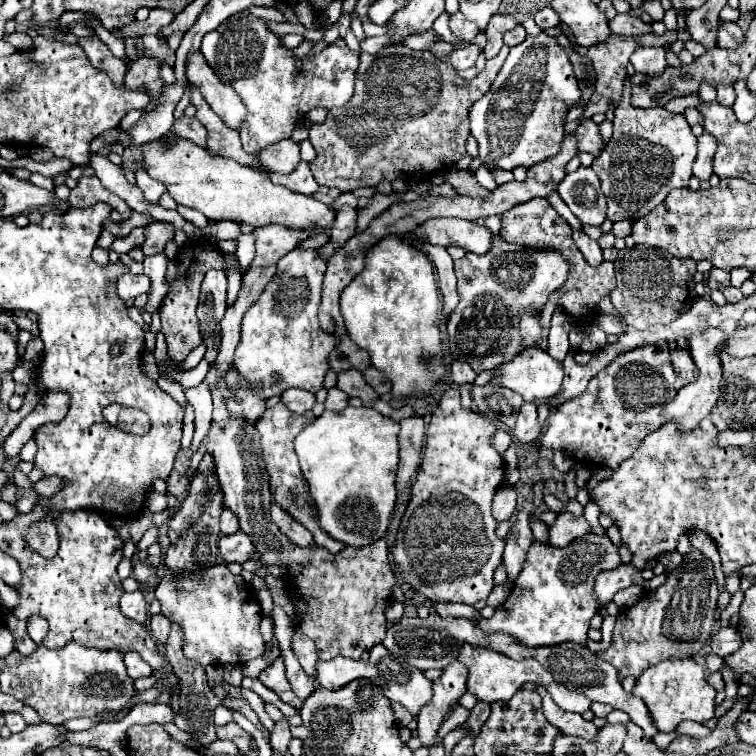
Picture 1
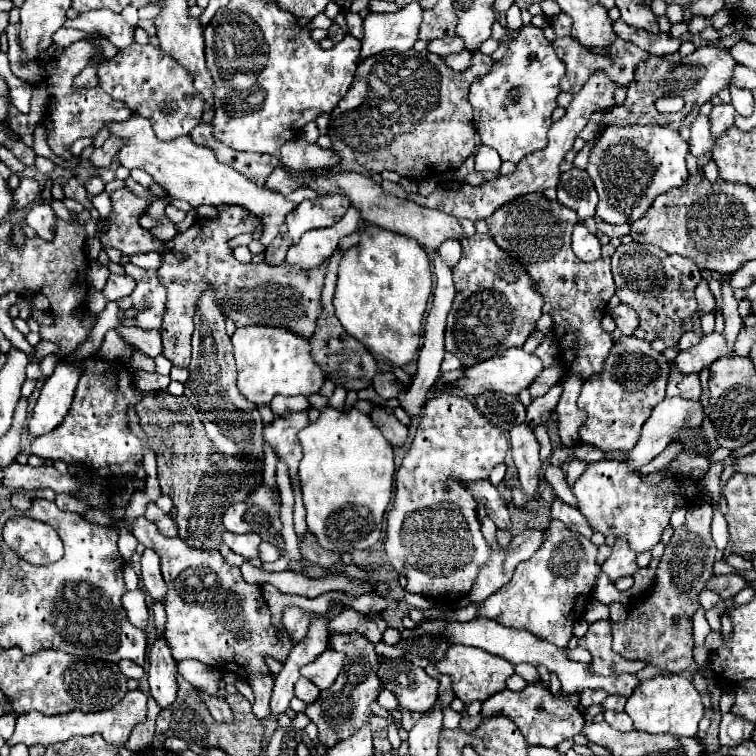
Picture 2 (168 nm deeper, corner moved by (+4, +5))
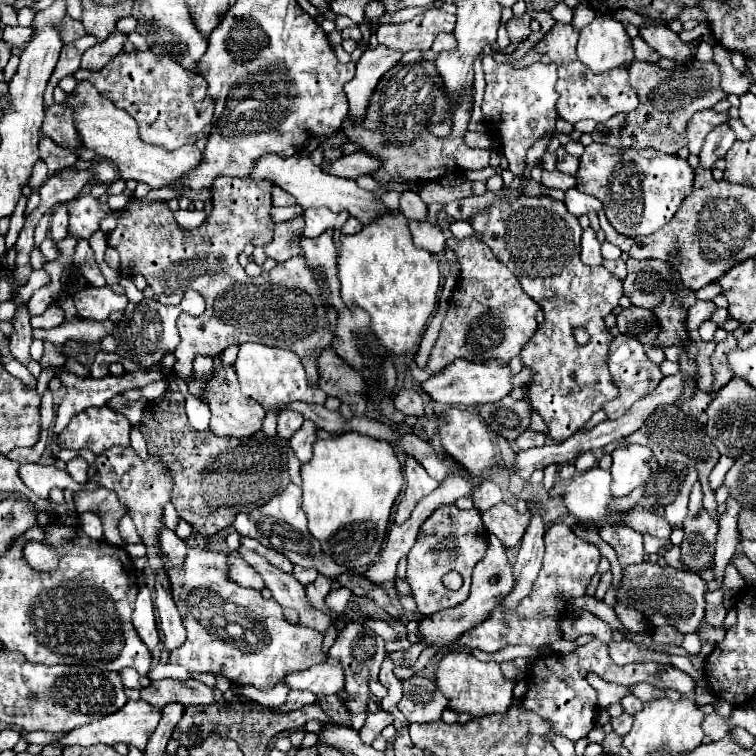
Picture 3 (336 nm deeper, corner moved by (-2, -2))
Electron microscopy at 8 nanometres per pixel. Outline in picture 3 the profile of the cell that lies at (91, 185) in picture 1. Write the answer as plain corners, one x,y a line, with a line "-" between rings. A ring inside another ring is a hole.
218,176
212,186
212,212
196,230
180,230
166,202
132,198
120,212
118,226
108,234
108,246
120,254
120,274
142,274
158,302
180,304
186,290
196,290
206,300
204,314
190,316
182,312
178,317
182,340
174,350
176,378
192,380
192,362
198,354
214,356
230,344
260,342
294,350
302,358
310,382
318,382
316,358
332,342
338,314
324,304
314,270
306,262
298,262
298,268
292,268
292,276
284,276
284,280
260,280
250,278
236,260
246,244
266,246
272,242
274,222
270,210
274,184
248,176

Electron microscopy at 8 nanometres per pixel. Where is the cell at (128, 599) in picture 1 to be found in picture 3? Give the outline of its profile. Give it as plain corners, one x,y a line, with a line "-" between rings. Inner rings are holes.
142,586
136,598
134,614
132,614
132,624
136,632
140,634
142,642
148,646
148,650
154,650
160,642
156,622
154,622
154,604
152,604
152,592
148,586

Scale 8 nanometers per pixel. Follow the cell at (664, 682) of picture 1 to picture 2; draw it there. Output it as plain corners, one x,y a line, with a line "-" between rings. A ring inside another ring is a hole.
660,675
642,681
634,693
628,697
624,711
634,721
636,731
646,733
672,733
676,737
696,737
698,723
704,717
704,705
700,693
694,689
692,681
684,675

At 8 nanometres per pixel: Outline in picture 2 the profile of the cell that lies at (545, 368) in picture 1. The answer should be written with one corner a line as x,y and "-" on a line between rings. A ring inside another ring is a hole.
514,347
514,349
504,351
502,355
494,355
492,359
480,361
472,367
464,367
464,375
460,379
452,381
450,387
464,391
466,397
476,397
476,395
482,395
484,391
500,391
500,393
518,395
522,389
528,389
534,383
534,379
538,377
540,371
542,371
542,361
536,355

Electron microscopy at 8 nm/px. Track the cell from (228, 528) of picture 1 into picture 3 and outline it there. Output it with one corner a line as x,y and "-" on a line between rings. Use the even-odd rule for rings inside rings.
288,484
286,490
276,494
264,506
254,508
252,512
238,514
236,522
234,522
234,528
236,528
236,532
240,536
254,538
254,540
262,542
268,548
274,548
274,550
282,552
292,564
300,564
300,566
306,566
306,568
316,568
320,574
324,574
324,576
328,576
332,580
338,574
344,572
342,566
334,564
328,556
322,554
318,540
308,532
308,528
306,528
306,514
302,510
302,490
296,484

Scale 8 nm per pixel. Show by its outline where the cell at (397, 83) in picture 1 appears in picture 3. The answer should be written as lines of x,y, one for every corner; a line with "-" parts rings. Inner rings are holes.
408,62
392,66
378,82
366,116
360,124
346,118
342,122
342,132
346,138
358,146
360,152
368,152
372,158
380,160
380,168
372,172
378,182
398,180
436,180
448,174
462,174
468,170
482,170
488,166
490,152
483,149
468,148
464,134
468,132
470,112
472,112
472,86
462,90
460,100
452,100
442,76
438,74
434,62
-
452,120
452,130
446,138
432,136
432,126
438,122

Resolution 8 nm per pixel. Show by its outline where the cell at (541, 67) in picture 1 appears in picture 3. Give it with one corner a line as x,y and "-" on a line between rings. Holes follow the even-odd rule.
492,56
482,58
484,76
486,76
486,92
484,92
484,106
482,112
492,124
492,132
500,142
502,154
508,160
508,170
514,176
524,174
524,158
528,148
550,134
556,132
556,102
560,94
556,92
558,82
558,66
554,62
542,64
534,62
526,68
514,68
508,64
492,62

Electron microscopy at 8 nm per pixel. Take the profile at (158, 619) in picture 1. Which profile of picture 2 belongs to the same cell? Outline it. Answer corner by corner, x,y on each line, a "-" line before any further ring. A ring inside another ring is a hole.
156,639
154,647
148,655
148,685
150,695
156,699
160,709
170,707
170,703
176,699
178,683
176,683
176,661
170,655
170,647
166,645
166,639

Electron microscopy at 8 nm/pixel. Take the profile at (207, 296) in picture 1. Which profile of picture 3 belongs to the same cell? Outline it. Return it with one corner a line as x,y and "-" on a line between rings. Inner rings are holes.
220,354
212,358
214,360
214,370
212,370
212,378
206,380
206,386
202,390
200,400
210,408
212,418
210,418
210,430
216,436
234,436
234,438
248,438
254,436
260,428
262,428
262,420
266,416
266,412
262,410
262,406
258,402
254,402
252,398
244,396
240,392
240,384
236,378
236,370
234,366
224,366

